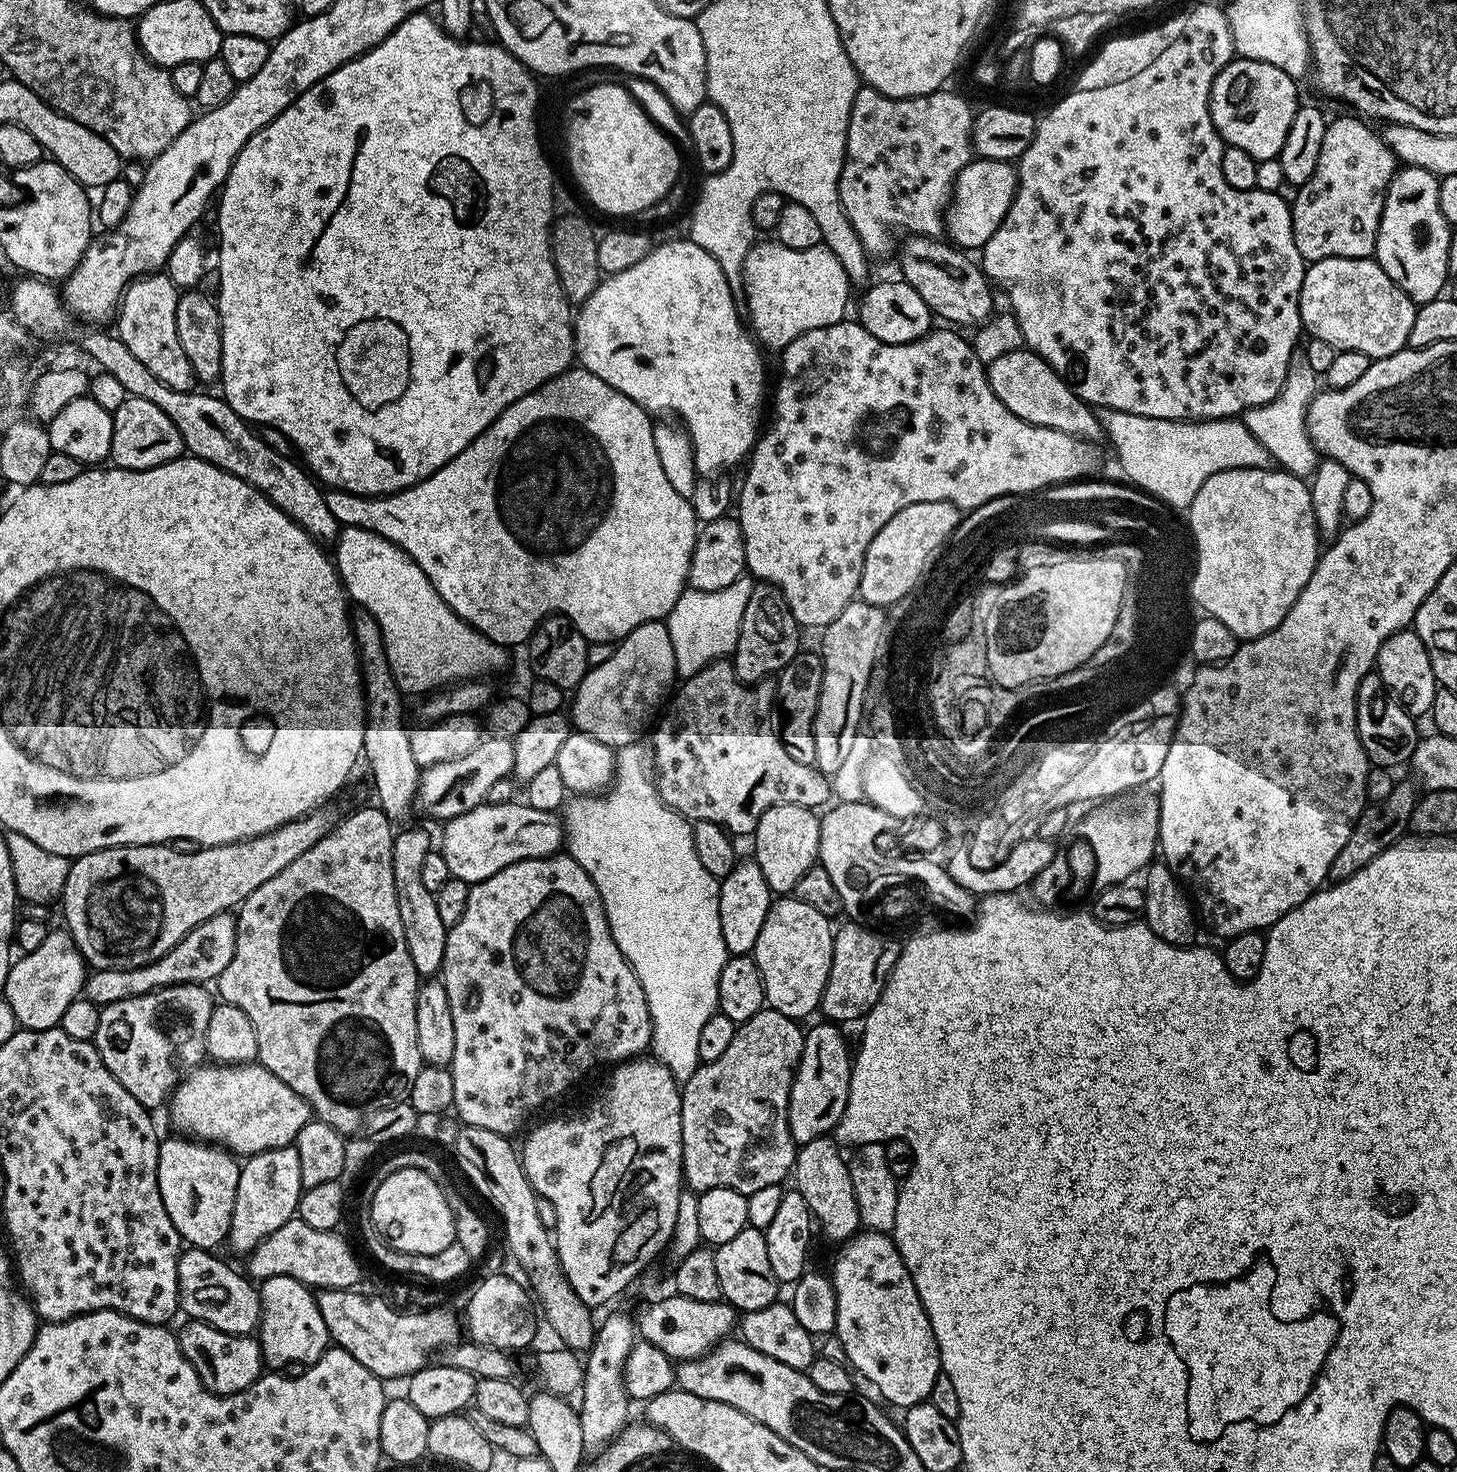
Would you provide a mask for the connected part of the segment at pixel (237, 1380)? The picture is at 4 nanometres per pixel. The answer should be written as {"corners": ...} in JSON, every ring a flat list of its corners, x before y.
{"corners":[[189,1319,184,1329,179,1329,178,1339,184,1357,194,1366,202,1386,216,1396,229,1396,245,1392,265,1371,264,1355,255,1335,235,1336,226,1334,201,1320]]}

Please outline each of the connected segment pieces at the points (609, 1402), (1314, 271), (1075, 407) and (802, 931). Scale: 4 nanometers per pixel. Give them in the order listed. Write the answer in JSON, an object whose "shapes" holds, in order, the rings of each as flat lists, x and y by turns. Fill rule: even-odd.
{"shapes":[[[612,1312,604,1321,602,1319,599,1321,596,1338,586,1353,586,1359,583,1361,584,1382,582,1395,579,1397,579,1399,581,1398,580,1404,578,1403,585,1453,599,1453,605,1446,611,1444,616,1439,616,1435,623,1432,629,1423,628,1404,630,1405,630,1397,624,1385,624,1367,626,1366,626,1358,630,1358,630,1350,635,1346,637,1339,638,1329,635,1319,631,1315,628,1317,624,1312]],[[1331,256,1305,267,1300,291,1303,331,1313,340,1330,342,1337,352,1358,350,1369,358,1379,358,1400,351,1408,343,1417,307,1375,259]],[[1027,346,1010,350,986,364,990,390,1018,418,1034,426,1046,426,1062,430,1062,434,1078,436,1081,440,1096,442,1101,439,1102,429,1095,411,1076,397,1072,387,1063,376,1059,376,1038,353]],[[780,898,772,903,766,914,766,922,762,922,762,930,758,930,758,942,754,949,767,1007,797,1022,819,1009,822,990,830,974,833,935,833,921,806,906,806,902]]]}

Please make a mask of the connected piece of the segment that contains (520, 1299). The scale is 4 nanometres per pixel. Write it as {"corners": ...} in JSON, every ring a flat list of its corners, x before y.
{"corners":[[496,1272,473,1290,468,1300,468,1320,466,1316,467,1339,482,1346,500,1348,509,1354,517,1354,535,1342,538,1308,531,1291,521,1284,512,1276]]}

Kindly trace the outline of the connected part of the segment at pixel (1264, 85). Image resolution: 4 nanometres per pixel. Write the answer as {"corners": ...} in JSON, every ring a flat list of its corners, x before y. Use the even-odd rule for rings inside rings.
{"corners":[[1234,58,1214,78,1210,94,1210,114,1225,145,1246,150,1257,162,1275,161,1286,142,1290,122,1298,107,1296,84,1278,66,1266,62]]}

